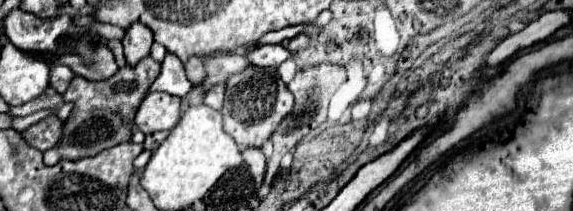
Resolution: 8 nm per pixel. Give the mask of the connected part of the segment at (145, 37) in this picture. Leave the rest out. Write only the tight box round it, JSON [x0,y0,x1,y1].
[123,23,153,65]

